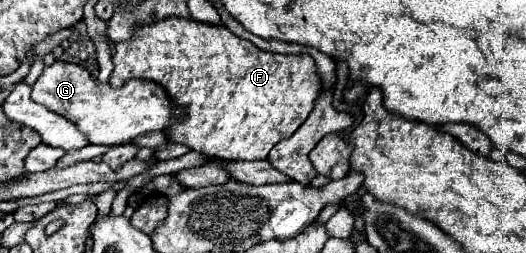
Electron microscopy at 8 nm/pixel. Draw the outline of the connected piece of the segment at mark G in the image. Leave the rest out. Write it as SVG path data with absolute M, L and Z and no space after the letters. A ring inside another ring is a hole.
M59 60L51 66L45 66L41 76L31 88L33 88L31 98L35 102L71 120L79 128L79 132L87 136L91 144L105 144L105 146L127 144L137 136L149 132L161 132L171 124L181 122L181 118L187 112L185 106L175 104L171 96L165 94L163 86L159 86L157 82L145 82L137 78L127 80L121 88L111 88L109 84L95 80L85 68ZM95 140L111 140L111 142L95 142Z

